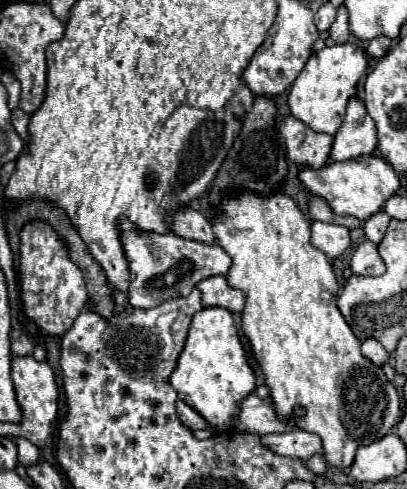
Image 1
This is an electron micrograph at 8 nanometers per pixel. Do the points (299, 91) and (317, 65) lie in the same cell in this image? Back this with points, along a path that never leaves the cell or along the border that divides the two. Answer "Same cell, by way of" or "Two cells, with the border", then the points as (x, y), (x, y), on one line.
Same cell, by way of (311, 77)

